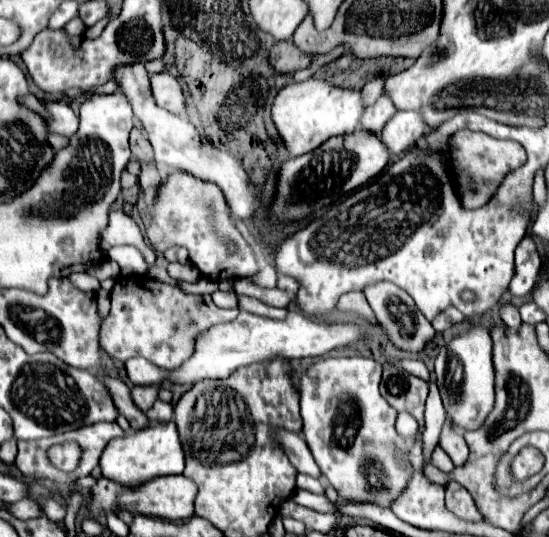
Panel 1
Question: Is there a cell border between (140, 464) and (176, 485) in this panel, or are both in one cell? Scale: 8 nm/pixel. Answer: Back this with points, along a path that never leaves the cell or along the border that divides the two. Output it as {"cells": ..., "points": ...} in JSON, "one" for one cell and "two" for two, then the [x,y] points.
{"cells":"two","points":[[103,476],[116,484],[135,488],[162,476],[183,475]]}

